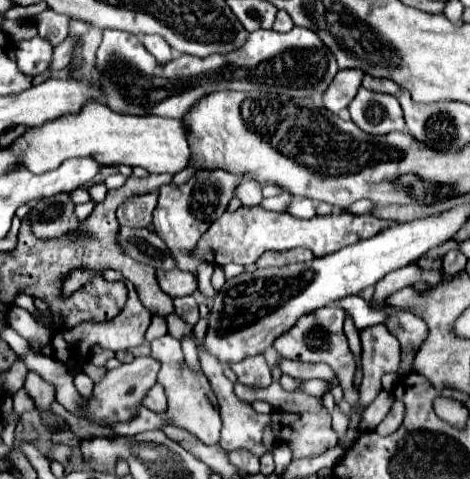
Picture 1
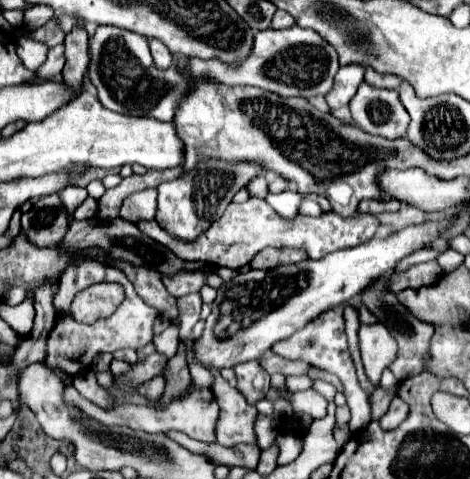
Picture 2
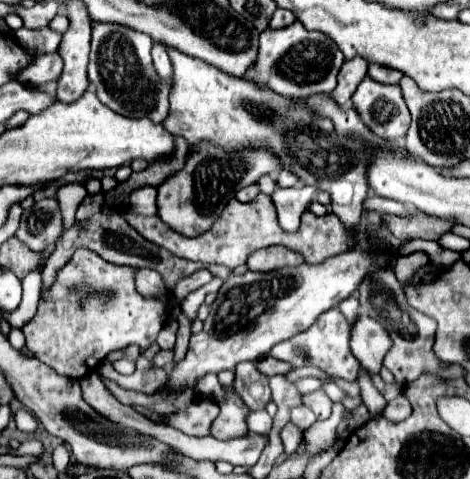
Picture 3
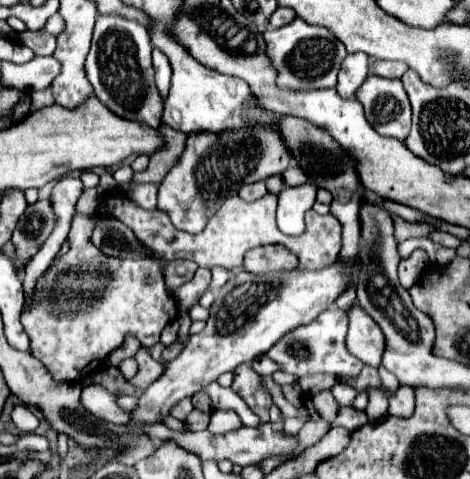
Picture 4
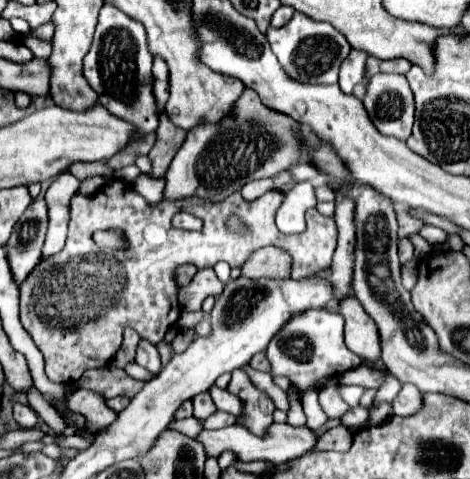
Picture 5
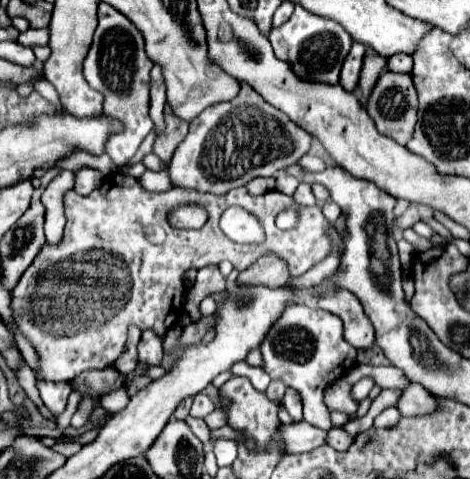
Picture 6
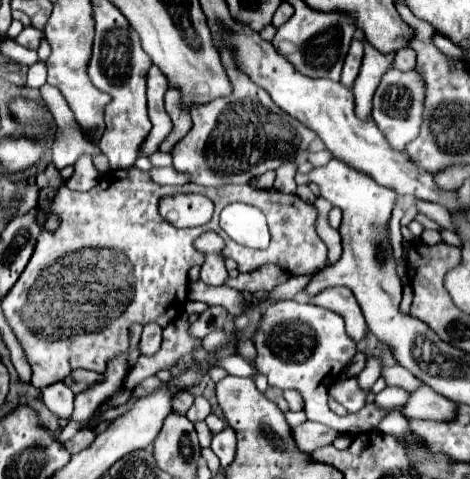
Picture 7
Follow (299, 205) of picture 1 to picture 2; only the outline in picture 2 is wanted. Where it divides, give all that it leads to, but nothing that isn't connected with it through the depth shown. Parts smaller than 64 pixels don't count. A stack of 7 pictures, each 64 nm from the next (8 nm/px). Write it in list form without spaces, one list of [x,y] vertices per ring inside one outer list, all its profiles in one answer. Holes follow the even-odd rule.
[[[306,196],[302,206],[300,206],[300,214],[306,214],[306,216],[320,216],[322,214],[322,208],[320,204],[316,202],[314,196]]]

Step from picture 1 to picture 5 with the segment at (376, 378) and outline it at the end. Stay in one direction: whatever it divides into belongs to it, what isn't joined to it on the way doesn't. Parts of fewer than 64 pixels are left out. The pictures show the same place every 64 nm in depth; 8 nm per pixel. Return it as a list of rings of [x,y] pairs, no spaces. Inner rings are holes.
[[[346,296],[336,302],[336,308],[332,308],[346,320],[346,346],[356,352],[360,358],[366,358],[374,362],[380,356],[380,340],[378,340],[378,328],[374,320],[364,312],[362,304],[354,296]]]

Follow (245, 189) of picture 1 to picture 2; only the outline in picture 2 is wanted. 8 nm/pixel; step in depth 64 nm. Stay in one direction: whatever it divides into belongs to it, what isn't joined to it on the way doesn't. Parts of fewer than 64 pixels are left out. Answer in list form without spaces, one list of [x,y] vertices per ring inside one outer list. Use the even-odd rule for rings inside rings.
[[[256,176],[250,184],[248,184],[250,196],[258,196],[258,198],[266,198],[268,196],[268,182],[264,176]]]

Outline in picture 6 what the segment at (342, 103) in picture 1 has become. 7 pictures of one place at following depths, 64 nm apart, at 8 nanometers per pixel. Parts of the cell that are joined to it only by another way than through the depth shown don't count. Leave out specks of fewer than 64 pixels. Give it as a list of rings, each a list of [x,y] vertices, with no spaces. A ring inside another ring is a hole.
[[[354,42],[350,54],[348,54],[346,60],[344,60],[342,72],[340,72],[340,84],[342,84],[348,92],[352,92],[352,90],[356,88],[356,84],[358,84],[362,60],[364,60],[364,46],[362,46],[360,42]]]

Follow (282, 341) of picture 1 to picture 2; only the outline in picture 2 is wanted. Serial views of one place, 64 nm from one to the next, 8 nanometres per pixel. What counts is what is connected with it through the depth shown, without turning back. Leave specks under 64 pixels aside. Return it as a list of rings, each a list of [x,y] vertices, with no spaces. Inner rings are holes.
[[[334,308],[328,310],[324,314],[320,314],[316,320],[312,320],[312,324],[308,324],[308,328],[296,332],[294,336],[290,336],[288,340],[280,340],[272,346],[272,352],[288,358],[288,360],[300,360],[306,362],[310,366],[322,368],[326,372],[336,374],[338,378],[342,378],[344,384],[344,392],[348,394],[348,406],[352,412],[352,420],[350,420],[350,430],[358,432],[360,428],[364,428],[364,424],[368,424],[370,420],[370,402],[368,396],[364,394],[364,390],[358,386],[358,378],[356,378],[356,368],[348,350],[348,340],[346,340],[346,332],[344,332],[344,318],[342,318],[342,310]]]

